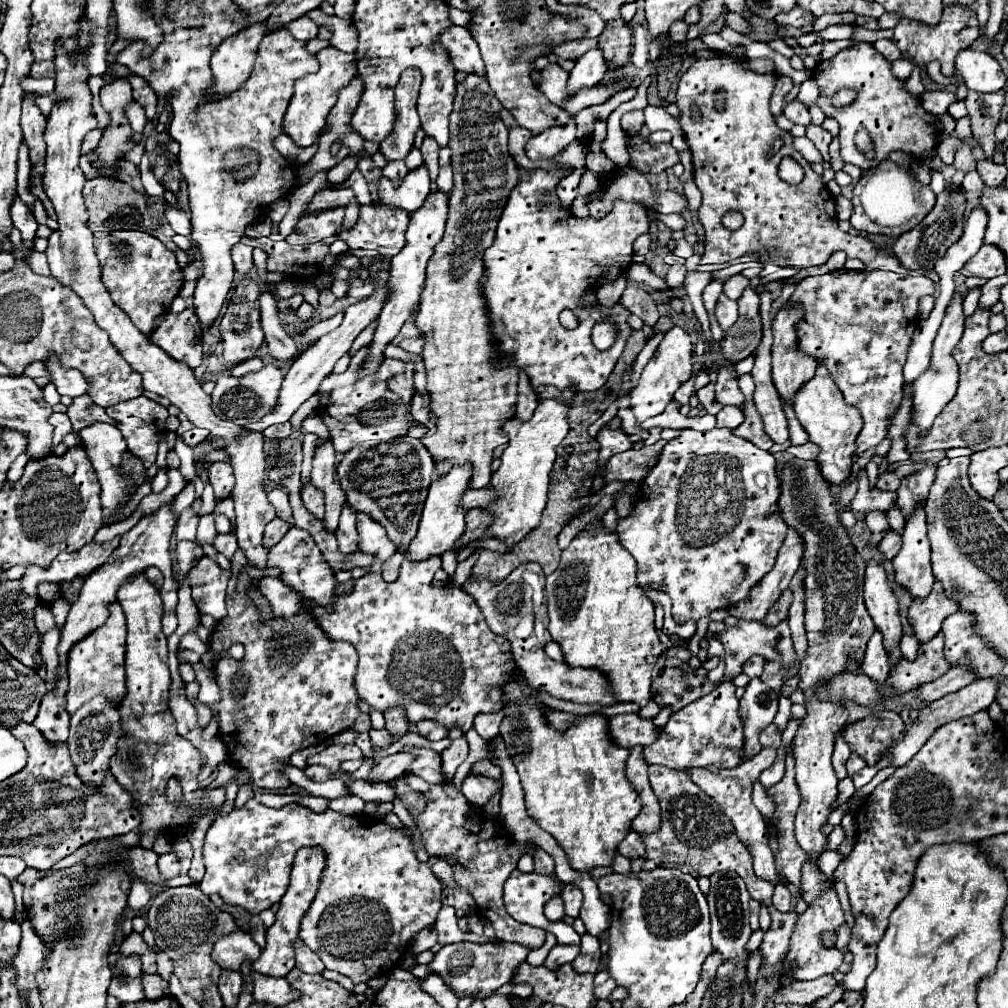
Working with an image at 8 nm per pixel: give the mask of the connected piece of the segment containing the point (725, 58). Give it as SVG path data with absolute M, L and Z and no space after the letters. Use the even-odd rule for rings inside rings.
M719 55L713 59L697 59L689 71L681 77L677 87L677 107L681 111L679 123L685 133L687 145L693 155L693 179L703 195L703 205L699 209L699 221L705 227L705 255L701 263L729 263L739 259L747 253L757 255L759 259L769 259L779 267L793 267L803 269L811 265L823 265L835 251L845 251L847 257L857 257L865 263L867 269L887 269L895 273L907 273L907 269L899 263L899 259L885 249L875 247L869 237L851 237L849 233L837 227L837 213L835 213L835 197L827 191L821 175L817 175L811 165L793 149L793 137L775 125L775 117L769 111L769 97L775 85L775 73L757 75L733 57L733 55ZM691 105L695 105L701 117L695 121L691 119ZM775 139L783 139L783 147L773 159L767 159L771 143ZM783 157L793 157L805 171L805 177L799 185L787 185L779 179L777 169ZM727 211L739 211L745 217L745 223L739 231L729 231L723 227L721 217Z

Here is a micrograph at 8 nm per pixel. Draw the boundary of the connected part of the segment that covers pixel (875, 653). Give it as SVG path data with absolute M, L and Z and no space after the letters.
M879 631L873 633L871 641L867 643L867 653L863 659L863 673L877 683L885 683L885 679L889 675L887 651L883 649L883 637Z

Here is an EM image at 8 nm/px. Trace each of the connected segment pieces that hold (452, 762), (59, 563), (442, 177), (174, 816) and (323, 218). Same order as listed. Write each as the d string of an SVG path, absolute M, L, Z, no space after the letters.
M459 737L455 741L451 741L451 745L441 753L441 761L443 761L443 783L451 781L455 777L457 767L467 759L467 741L465 737Z
M117 536L109 543L91 543L73 553L59 553L49 569L41 569L37 565L27 567L27 575L21 579L23 589L29 595L35 595L39 581L63 583L89 577L119 547L120 539L121 536Z
M451 165L440 168L436 183L440 190L446 193L450 192L453 186L453 171Z
M145 571L135 573L127 579L119 591L117 599L127 617L127 653L125 653L125 671L127 671L127 695L121 701L121 723L125 737L119 739L119 751L111 759L113 777L139 799L141 811L141 847L151 849L157 835L173 831L179 825L187 825L191 811L183 805L171 805L167 801L167 781L175 777L181 783L185 803L199 803L205 797L205 791L197 783L199 775L199 751L175 729L175 719L167 705L167 693L171 685L169 667L167 667L167 637L161 631L163 601L159 589L149 583Z
M343 207L323 209L319 213L307 213L299 219L295 231L287 237L291 245L299 243L315 243L319 239L325 239L331 235L331 231L337 231L343 221Z

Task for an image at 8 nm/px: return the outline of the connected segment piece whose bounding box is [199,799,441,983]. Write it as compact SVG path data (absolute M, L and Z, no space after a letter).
M249 799L241 809L233 809L229 815L217 817L205 835L203 857L207 873L199 883L201 891L205 895L219 893L223 901L241 905L251 915L259 915L285 895L293 859L301 847L321 847L327 857L319 891L311 903L311 909L307 909L303 915L299 931L299 937L321 957L327 969L349 977L353 983L365 983L371 977L377 977L381 971L393 969L397 965L395 959L409 949L413 935L435 923L441 909L441 881L431 873L427 863L417 861L411 839L405 835L405 831L393 829L381 819L365 821L335 813L331 809L323 813L313 813L299 805L271 809L255 799Z

